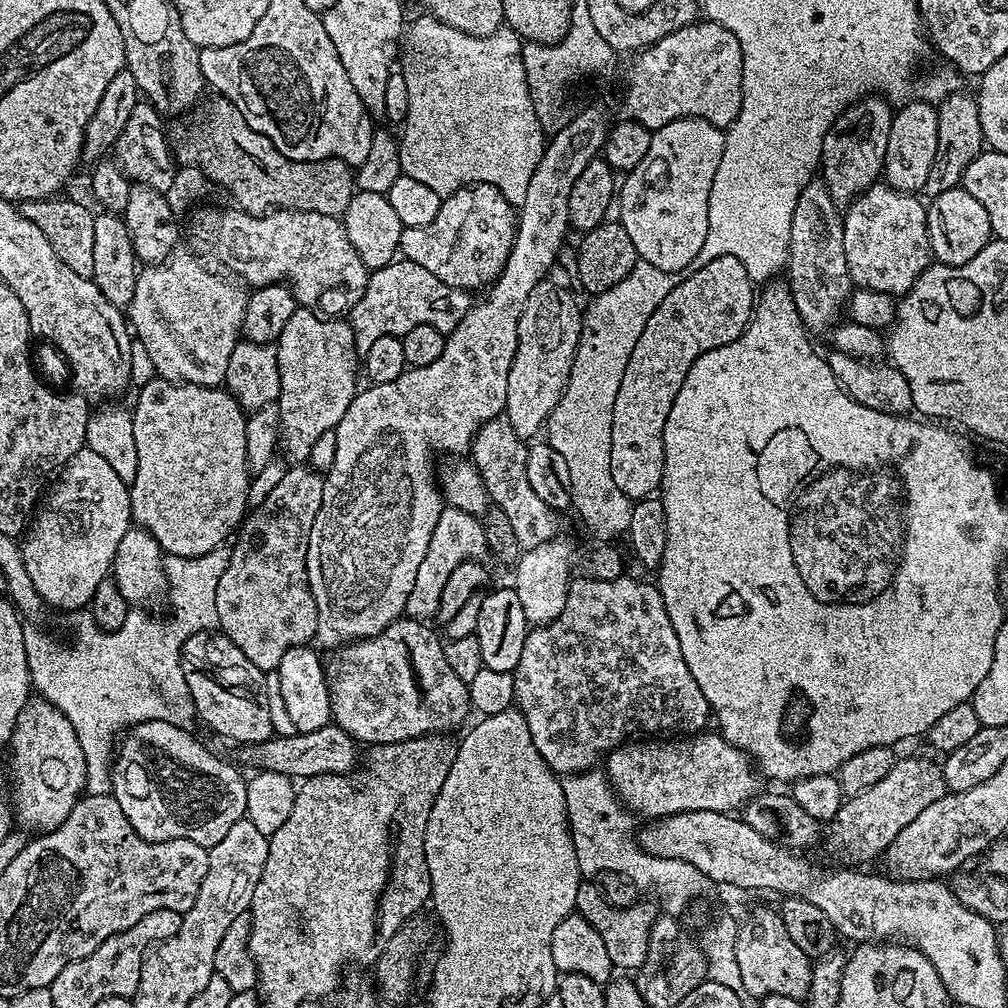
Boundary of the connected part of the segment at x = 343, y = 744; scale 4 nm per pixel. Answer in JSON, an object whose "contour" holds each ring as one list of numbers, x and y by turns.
{"contour":[[333,722,322,726,320,730,274,734,263,744,251,745,247,752,250,759,261,760,265,769,291,778,307,778,353,771,357,767,356,748,358,749,358,744,353,736,346,734,346,730,342,730]]}

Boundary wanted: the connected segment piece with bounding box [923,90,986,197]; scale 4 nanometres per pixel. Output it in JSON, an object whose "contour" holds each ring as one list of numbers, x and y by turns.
{"contour":[[957,90,948,93,939,101,936,113,938,150,934,154,934,166,930,166,930,178,926,178,926,186,923,189,929,197,961,187,966,166,970,166,970,162,974,162,974,158,978,158,986,148,982,134,982,118,978,118,978,102,971,91,968,93]]}

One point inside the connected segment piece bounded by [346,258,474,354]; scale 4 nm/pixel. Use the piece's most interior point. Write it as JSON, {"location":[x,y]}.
{"location":[400,295]}

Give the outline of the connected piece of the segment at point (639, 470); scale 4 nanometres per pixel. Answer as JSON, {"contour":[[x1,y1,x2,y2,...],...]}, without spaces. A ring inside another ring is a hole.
{"contour":[[723,256,689,271,680,279,678,286,662,298,662,306,650,314,650,322,646,322,642,338,638,338,634,345,630,362,626,362,626,374,622,374,622,386,618,386,618,398,614,398,614,422,610,430,610,475,618,490,622,490,622,494,629,496,633,502,645,500,664,483,666,418,670,418,670,406,674,406,674,398,678,398,678,390,682,390,682,382,690,366,694,366,702,354,718,346,726,346,726,342,734,342,734,338,746,330,753,311,754,285,746,266,742,266,738,258]]}

